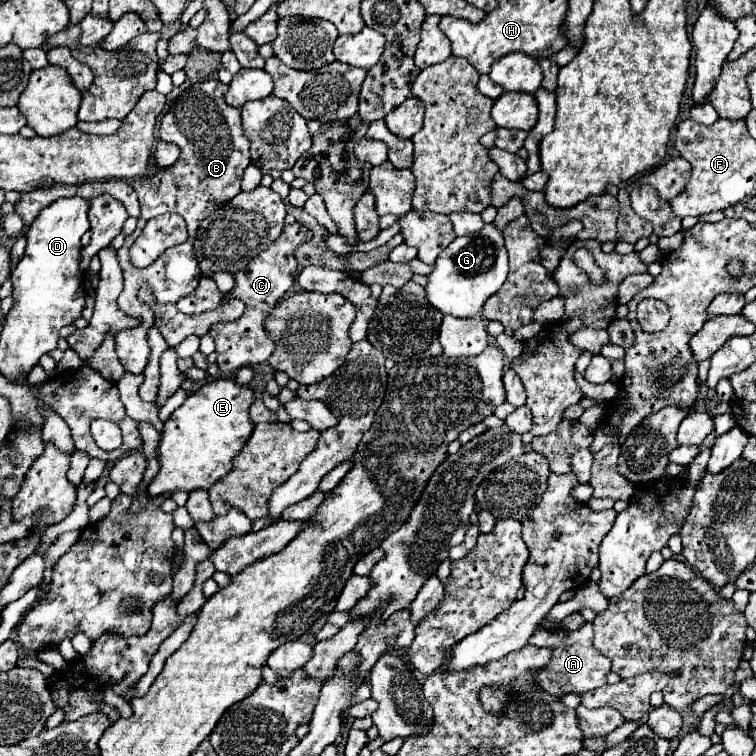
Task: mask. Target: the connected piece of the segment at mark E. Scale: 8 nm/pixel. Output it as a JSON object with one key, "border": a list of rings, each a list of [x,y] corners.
{"border":[[[232,378],[208,382],[186,402],[172,412],[164,422],[158,442],[160,470],[148,486],[148,496],[174,494],[176,490],[208,490],[216,480],[224,478],[232,468],[232,458],[240,452],[252,434],[248,408],[254,402],[254,392],[248,386],[238,386]]]}

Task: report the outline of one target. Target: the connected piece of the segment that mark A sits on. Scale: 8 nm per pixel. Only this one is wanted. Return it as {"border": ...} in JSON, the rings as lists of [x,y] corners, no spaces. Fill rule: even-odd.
{"border":[[[586,622],[576,632],[570,632],[564,628],[560,628],[560,630],[536,630],[530,636],[528,644],[548,646],[554,650],[550,664],[538,672],[538,684],[542,688],[546,688],[546,692],[550,692],[554,696],[564,696],[570,692],[584,694],[588,690],[594,690],[594,688],[600,688],[606,684],[606,674],[610,672],[612,662],[610,662],[610,658],[606,658],[598,650],[594,650],[592,634],[594,634],[592,624]]]}

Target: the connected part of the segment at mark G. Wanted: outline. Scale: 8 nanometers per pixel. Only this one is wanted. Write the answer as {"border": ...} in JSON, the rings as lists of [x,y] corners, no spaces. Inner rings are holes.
{"border":[[[486,224],[478,234],[456,238],[446,250],[442,250],[434,264],[434,270],[428,274],[424,292],[428,302],[442,314],[450,314],[454,318],[472,318],[482,310],[486,298],[500,290],[506,276],[508,252],[502,232],[492,224]]]}

